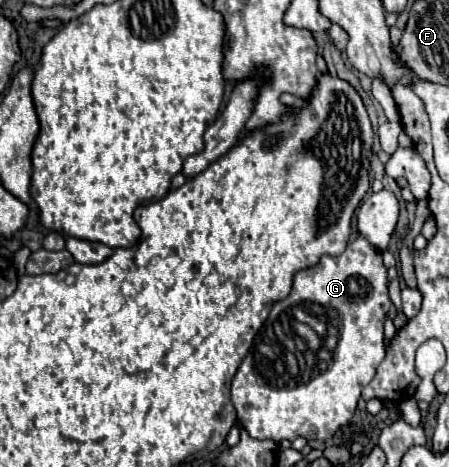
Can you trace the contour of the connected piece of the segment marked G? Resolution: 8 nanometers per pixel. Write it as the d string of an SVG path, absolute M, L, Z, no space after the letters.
M357 237L353 243L349 243L339 257L325 255L315 267L295 273L291 293L273 305L269 319L283 319L287 311L287 315L297 323L309 325L317 333L321 345L317 351L313 351L315 357L311 357L311 349L307 349L307 357L301 355L297 365L285 361L281 363L281 359L261 353L257 347L247 353L231 383L231 401L237 409L237 421L241 427L253 439L273 439L277 443L283 439L293 441L297 437L321 441L331 439L335 431L353 417L361 389L375 377L377 363L381 363L385 357L383 321L389 307L391 299L387 293L387 269L383 265L381 253L365 237Z

